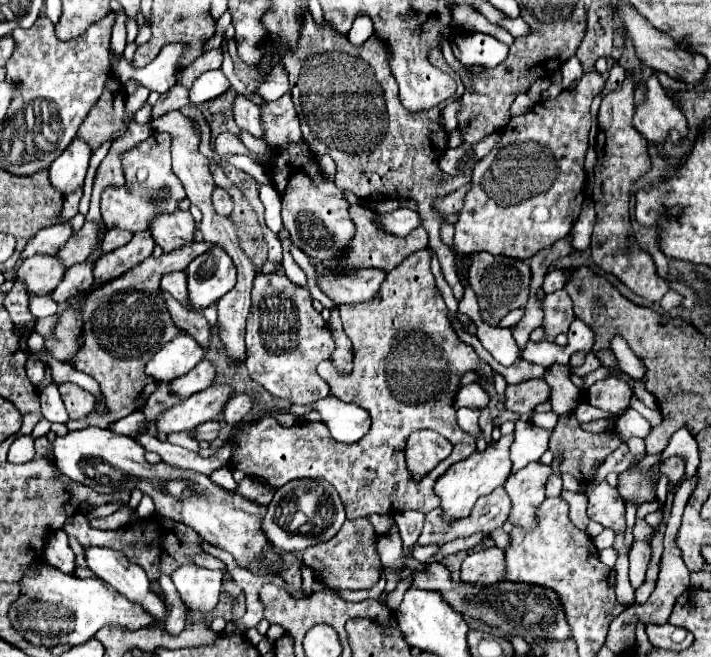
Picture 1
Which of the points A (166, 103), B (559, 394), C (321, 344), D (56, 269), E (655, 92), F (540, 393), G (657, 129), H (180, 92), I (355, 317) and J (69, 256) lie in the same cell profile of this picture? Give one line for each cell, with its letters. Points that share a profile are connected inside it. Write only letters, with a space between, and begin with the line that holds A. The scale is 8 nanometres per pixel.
A H
B
C
D
E G
F
I
J

